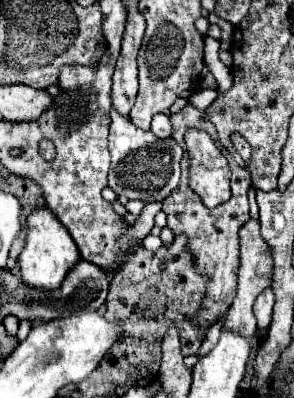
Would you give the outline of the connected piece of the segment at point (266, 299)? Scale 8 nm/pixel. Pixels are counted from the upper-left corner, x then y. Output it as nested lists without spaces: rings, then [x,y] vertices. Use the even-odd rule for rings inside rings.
[[[266,288],[254,304],[254,316],[258,320],[258,328],[264,330],[270,326],[272,322],[272,306],[274,306],[274,292],[270,288]]]

